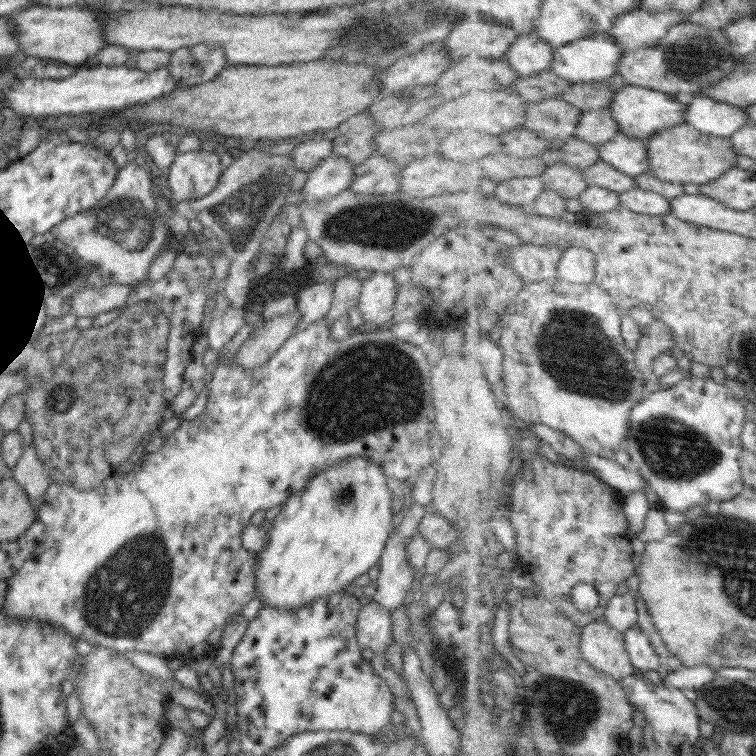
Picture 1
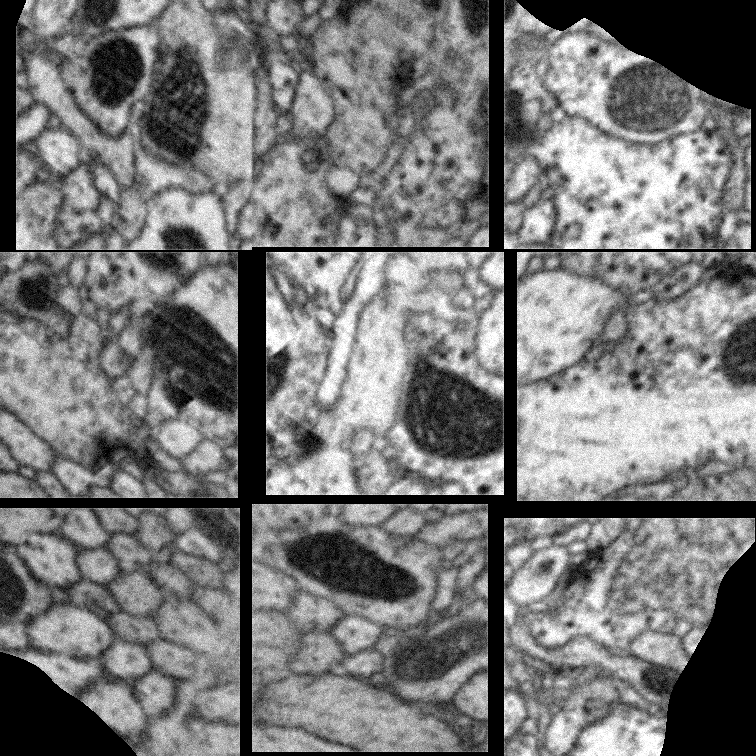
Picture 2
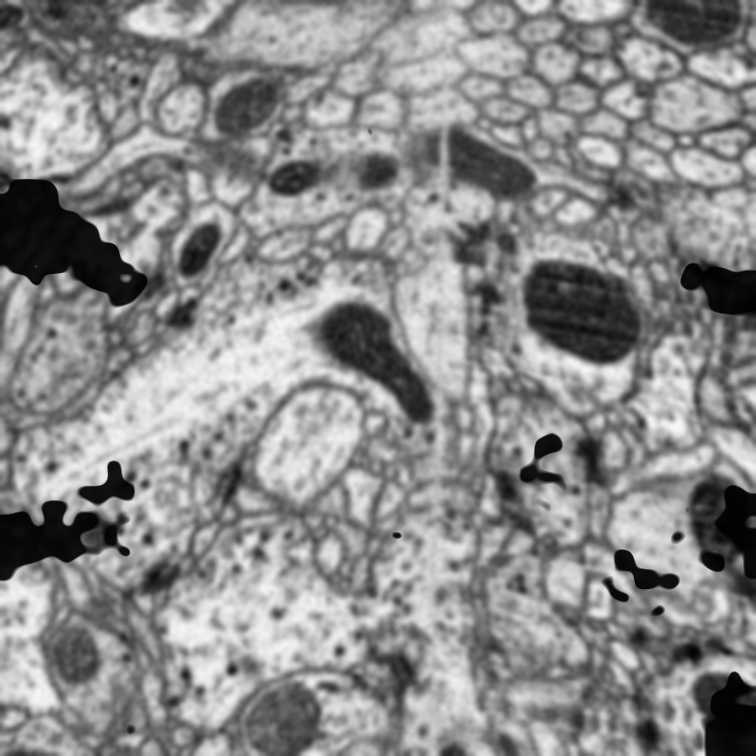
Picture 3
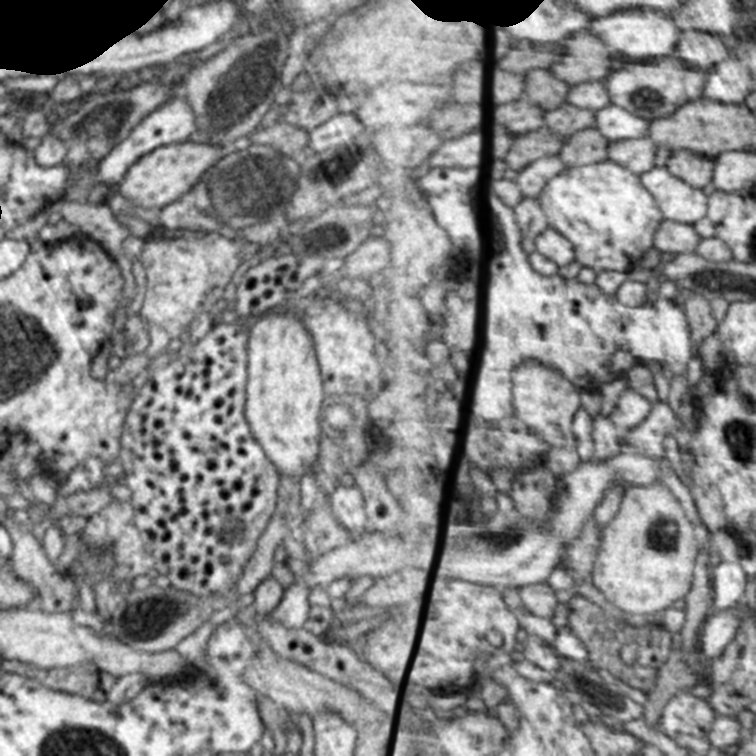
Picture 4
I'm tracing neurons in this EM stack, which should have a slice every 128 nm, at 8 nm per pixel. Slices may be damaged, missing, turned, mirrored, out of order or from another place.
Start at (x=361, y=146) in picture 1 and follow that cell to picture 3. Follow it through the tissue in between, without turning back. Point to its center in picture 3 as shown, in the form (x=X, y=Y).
(x=356, y=78)

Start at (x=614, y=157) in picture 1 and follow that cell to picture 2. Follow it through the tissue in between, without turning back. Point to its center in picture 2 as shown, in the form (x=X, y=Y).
(x=79, y=526)

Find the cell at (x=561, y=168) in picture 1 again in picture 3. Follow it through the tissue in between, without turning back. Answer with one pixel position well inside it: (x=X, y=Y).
(x=564, y=129)

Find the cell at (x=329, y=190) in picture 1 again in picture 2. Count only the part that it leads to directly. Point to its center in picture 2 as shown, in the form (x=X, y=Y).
(x=356, y=633)

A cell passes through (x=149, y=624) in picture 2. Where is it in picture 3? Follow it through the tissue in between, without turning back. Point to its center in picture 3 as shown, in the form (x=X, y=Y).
(x=536, y=31)

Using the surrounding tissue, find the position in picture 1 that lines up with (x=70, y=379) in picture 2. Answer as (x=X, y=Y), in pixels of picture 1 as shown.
(x=704, y=290)

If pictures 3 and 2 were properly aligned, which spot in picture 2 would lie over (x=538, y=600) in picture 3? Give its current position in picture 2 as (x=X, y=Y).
(x=340, y=114)

